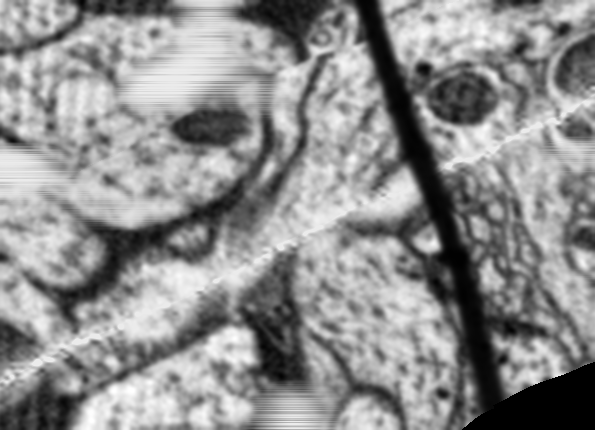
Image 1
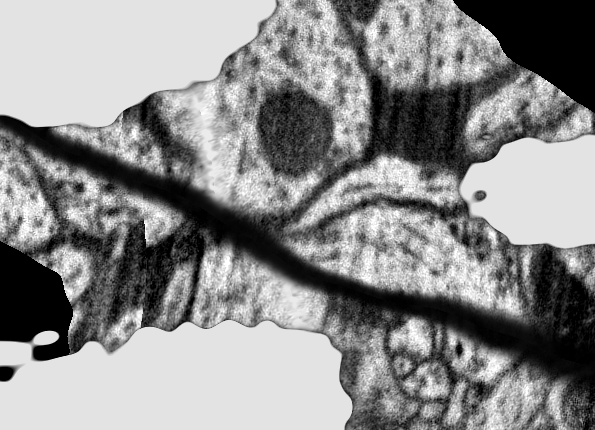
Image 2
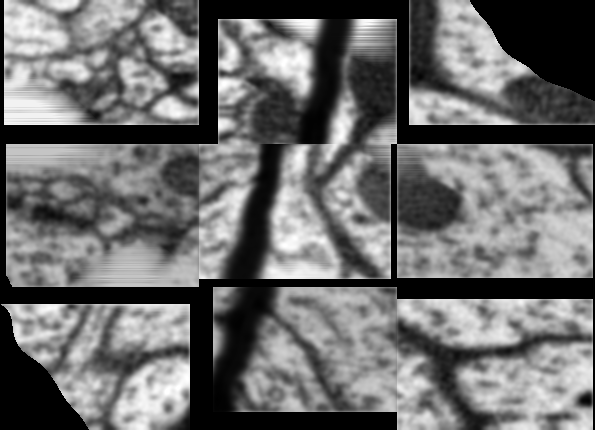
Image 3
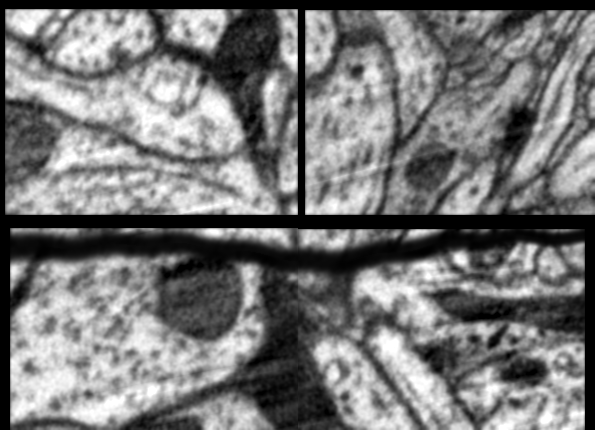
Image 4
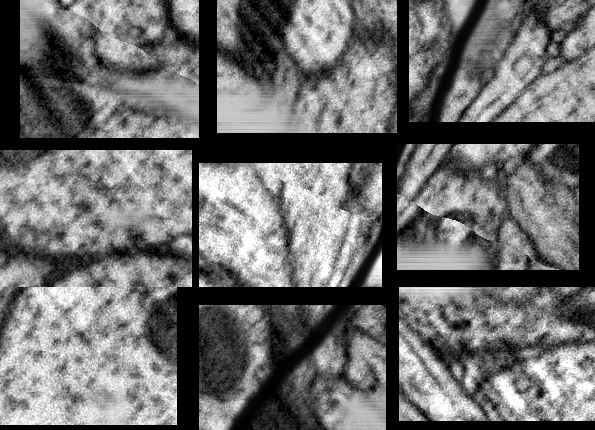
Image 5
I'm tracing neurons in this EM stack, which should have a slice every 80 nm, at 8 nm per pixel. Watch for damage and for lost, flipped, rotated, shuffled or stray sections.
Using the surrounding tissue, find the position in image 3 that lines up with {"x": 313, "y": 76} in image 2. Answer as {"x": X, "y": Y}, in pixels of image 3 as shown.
{"x": 426, "y": 149}

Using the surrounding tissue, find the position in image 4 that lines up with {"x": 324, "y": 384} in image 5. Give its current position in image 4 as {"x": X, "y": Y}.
{"x": 329, "y": 354}

